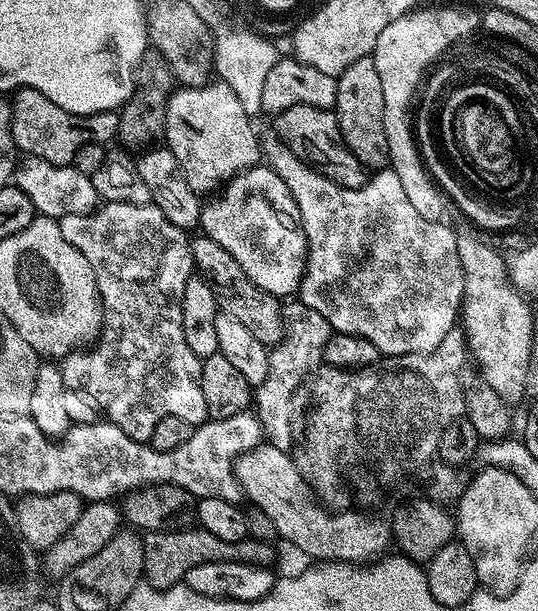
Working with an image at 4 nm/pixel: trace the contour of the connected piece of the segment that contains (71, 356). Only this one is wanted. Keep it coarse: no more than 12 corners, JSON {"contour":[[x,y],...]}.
{"contour":[[155,204],[59,217],[102,327],[59,365],[130,438],[199,426],[192,241]]}

